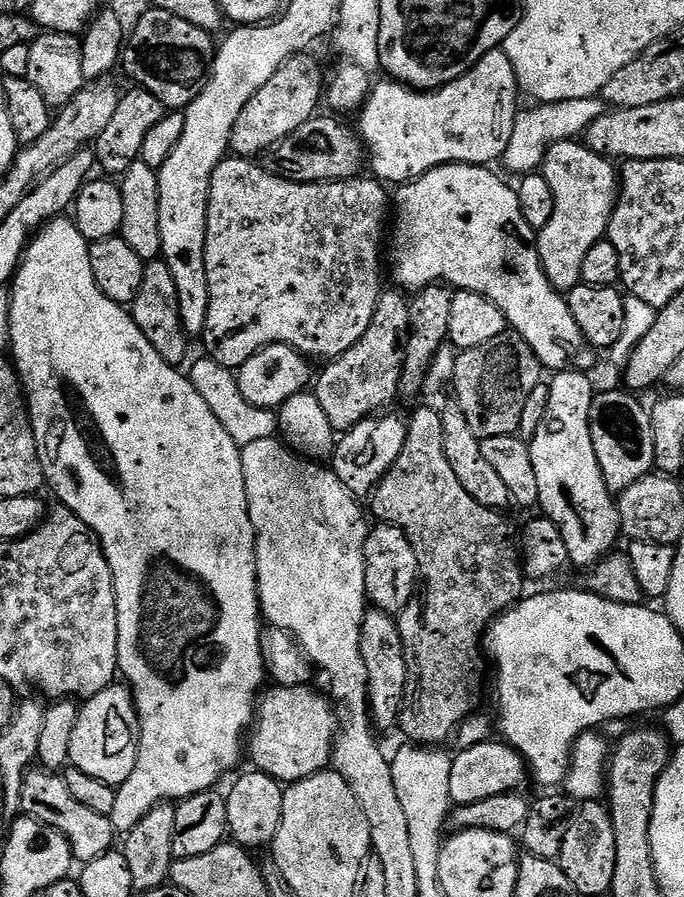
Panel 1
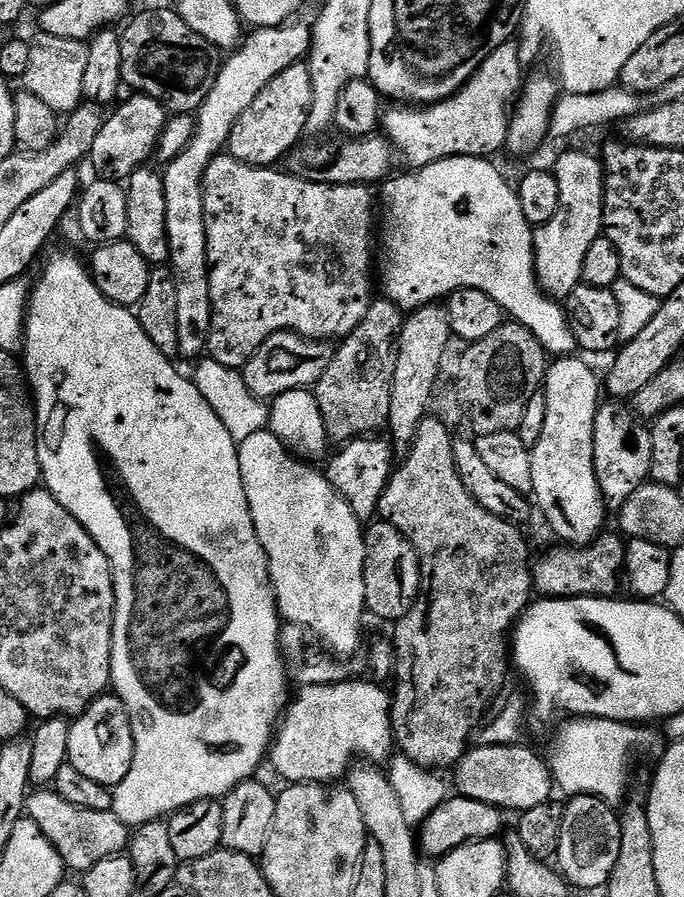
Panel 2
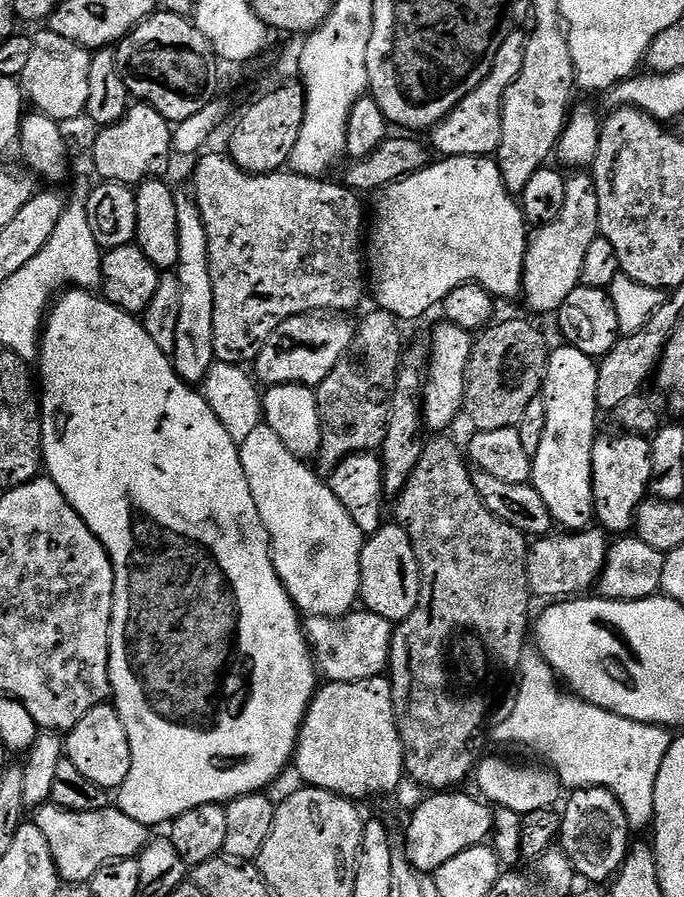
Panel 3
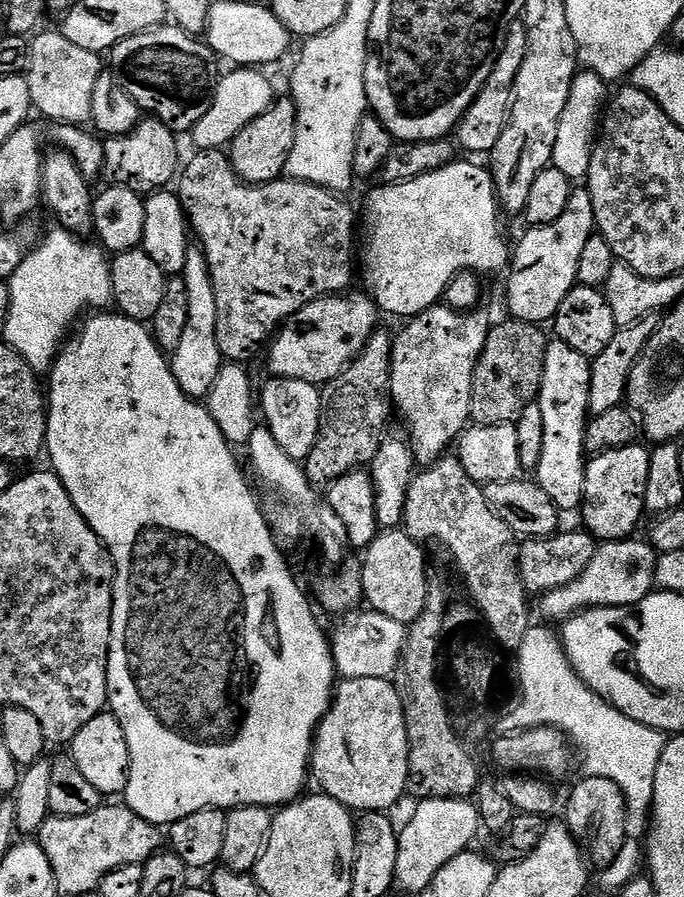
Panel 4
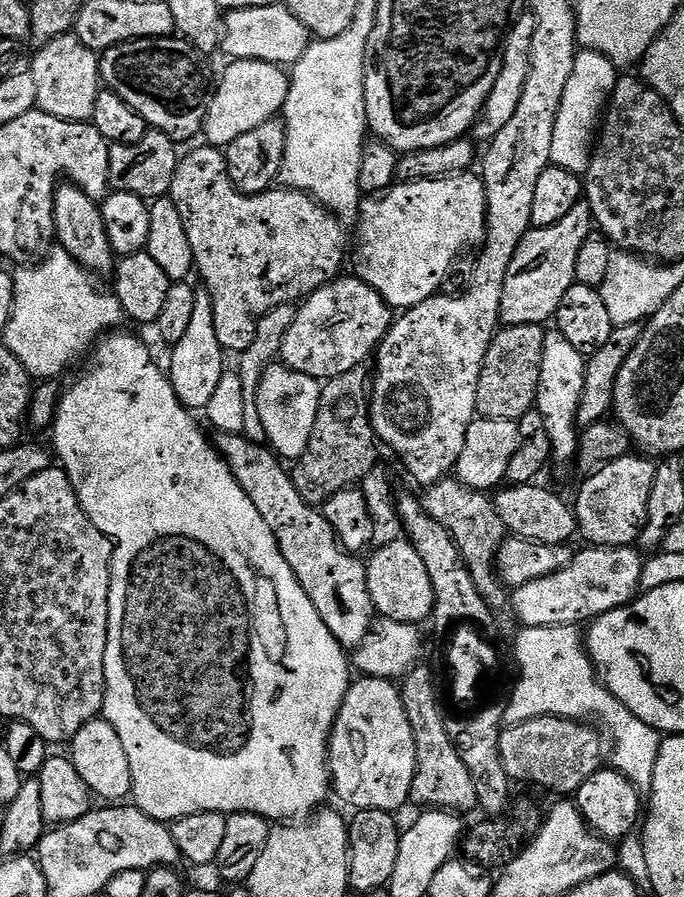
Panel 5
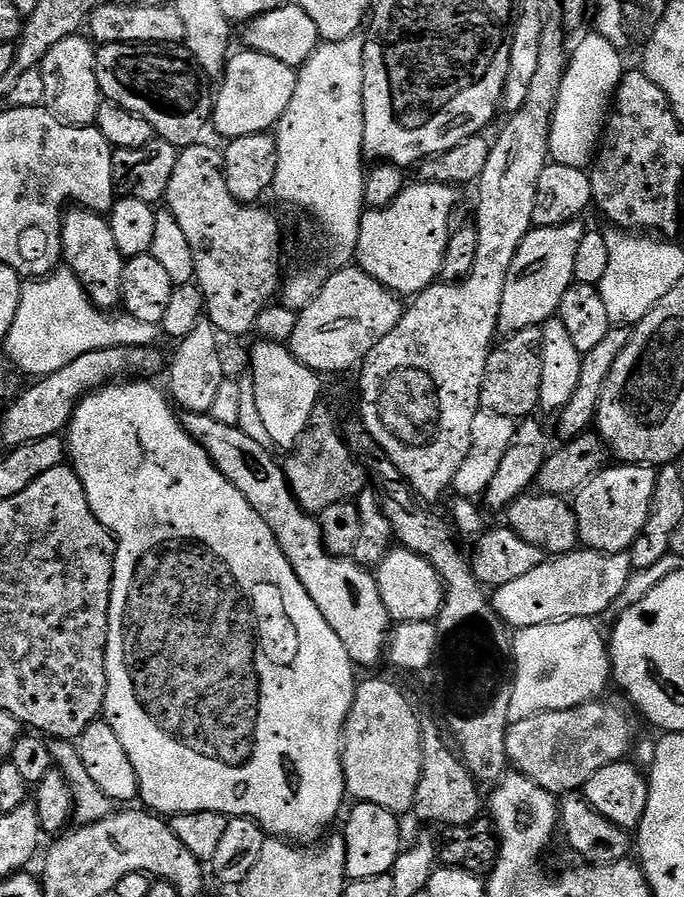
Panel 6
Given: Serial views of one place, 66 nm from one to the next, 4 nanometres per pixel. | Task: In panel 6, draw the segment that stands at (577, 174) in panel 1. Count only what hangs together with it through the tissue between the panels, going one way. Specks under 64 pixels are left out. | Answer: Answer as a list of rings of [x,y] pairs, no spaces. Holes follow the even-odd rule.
[[[580,220],[560,224],[557,228],[533,227],[526,234],[502,290],[499,331],[504,334],[521,332],[527,328],[540,328],[559,313],[562,294],[574,282],[574,258],[578,255],[578,242],[582,242],[586,228]]]

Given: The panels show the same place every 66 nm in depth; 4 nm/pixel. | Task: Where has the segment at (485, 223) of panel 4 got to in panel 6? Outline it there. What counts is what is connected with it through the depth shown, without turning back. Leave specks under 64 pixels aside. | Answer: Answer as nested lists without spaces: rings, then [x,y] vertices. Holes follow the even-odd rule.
[[[409,183],[385,208],[368,208],[358,230],[358,246],[355,263],[370,278],[385,284],[401,298],[415,298],[426,291],[431,284],[437,283],[442,270],[442,258],[446,254],[448,240],[452,237],[452,207],[456,204],[457,189],[451,184]]]

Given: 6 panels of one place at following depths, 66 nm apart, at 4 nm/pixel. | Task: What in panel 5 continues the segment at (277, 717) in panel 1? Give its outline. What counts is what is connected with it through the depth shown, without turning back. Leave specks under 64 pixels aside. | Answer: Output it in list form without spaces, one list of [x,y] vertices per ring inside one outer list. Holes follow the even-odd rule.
[[[373,676],[356,679],[349,683],[332,737],[328,739],[330,788],[352,810],[373,808],[396,814],[412,799],[416,773],[414,730],[410,730],[406,706],[402,706],[399,687],[393,681]]]

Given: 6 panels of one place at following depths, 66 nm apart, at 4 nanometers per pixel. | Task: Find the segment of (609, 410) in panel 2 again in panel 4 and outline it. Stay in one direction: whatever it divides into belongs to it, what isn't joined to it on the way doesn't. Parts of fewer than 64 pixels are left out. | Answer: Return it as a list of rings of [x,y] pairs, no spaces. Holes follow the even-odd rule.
[[[637,442],[635,444],[627,444],[625,448],[611,448],[605,452],[595,453],[585,463],[584,466],[584,503],[582,505],[582,513],[584,512],[583,527],[591,532],[593,537],[600,542],[615,542],[617,540],[627,540],[637,535],[636,527],[640,524],[640,519],[646,516],[646,509],[644,506],[644,499],[646,498],[646,480],[650,478],[650,458],[652,457],[651,451],[646,447],[643,448],[643,443]]]

